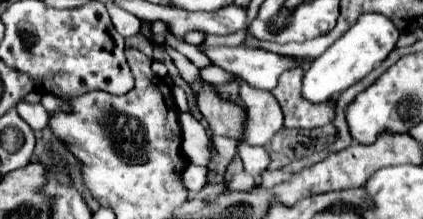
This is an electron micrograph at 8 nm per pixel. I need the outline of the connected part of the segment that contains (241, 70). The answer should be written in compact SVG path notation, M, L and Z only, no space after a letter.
M197 44L197 50L209 56L213 64L243 78L249 86L255 86L257 90L267 90L267 92L271 92L277 86L277 78L283 70L301 66L293 58L265 52L265 50L245 48L245 46L229 48L229 46Z

